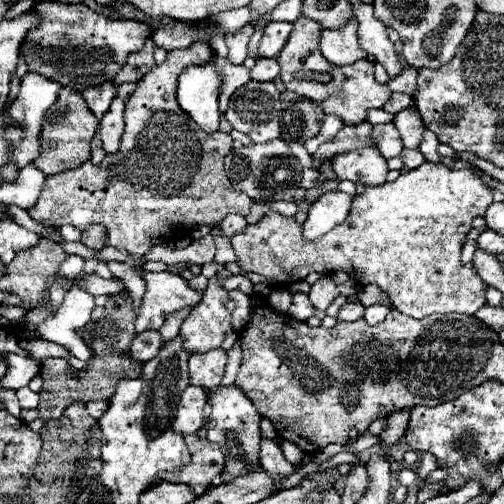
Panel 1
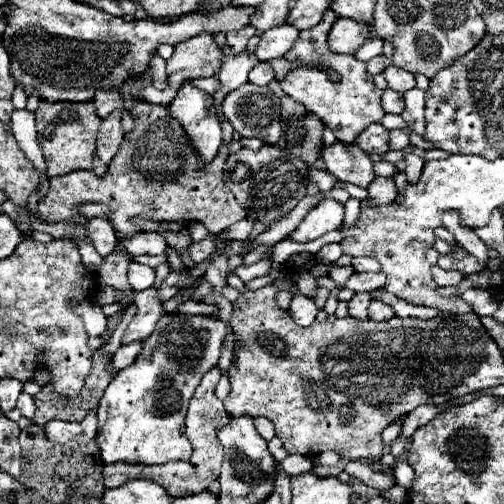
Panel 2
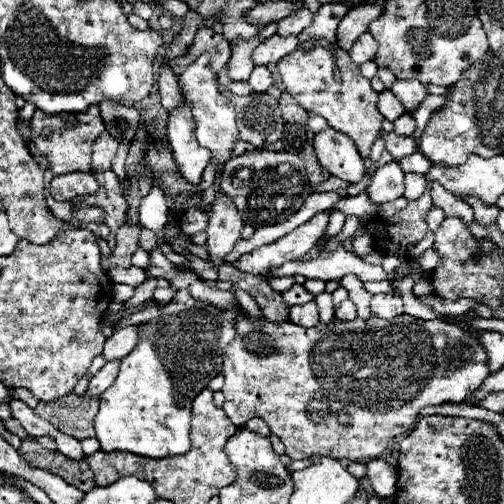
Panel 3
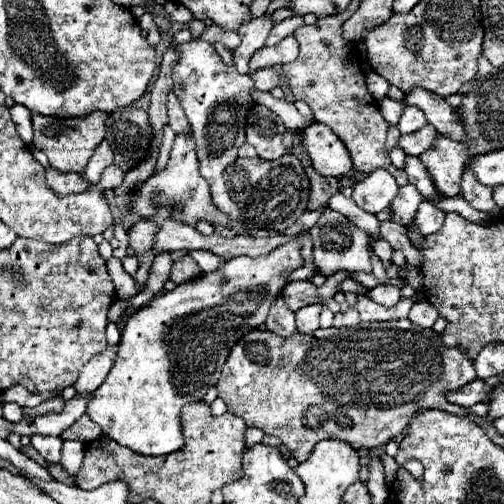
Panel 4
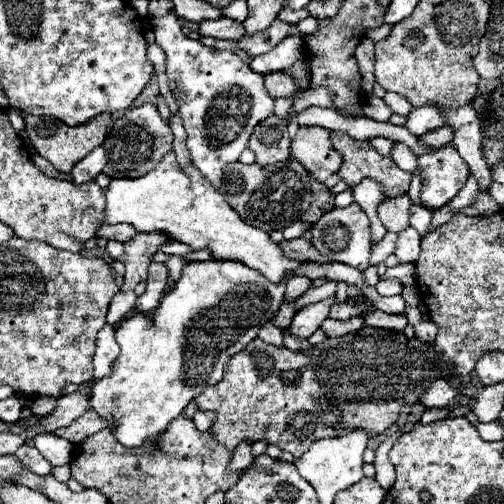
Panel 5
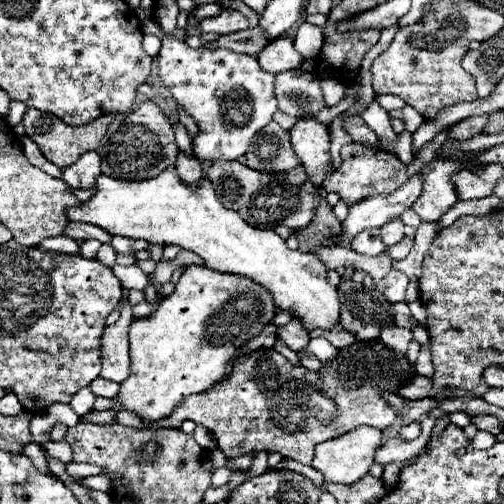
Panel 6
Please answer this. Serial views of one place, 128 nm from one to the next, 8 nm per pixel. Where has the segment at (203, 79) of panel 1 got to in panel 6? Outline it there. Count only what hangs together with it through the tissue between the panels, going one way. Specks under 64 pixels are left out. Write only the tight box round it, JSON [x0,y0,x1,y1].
[68,174,340,330]

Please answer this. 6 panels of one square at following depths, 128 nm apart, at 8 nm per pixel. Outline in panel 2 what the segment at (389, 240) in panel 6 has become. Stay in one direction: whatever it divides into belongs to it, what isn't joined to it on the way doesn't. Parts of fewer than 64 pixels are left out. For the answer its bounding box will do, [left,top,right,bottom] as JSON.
[404,154,424,182]

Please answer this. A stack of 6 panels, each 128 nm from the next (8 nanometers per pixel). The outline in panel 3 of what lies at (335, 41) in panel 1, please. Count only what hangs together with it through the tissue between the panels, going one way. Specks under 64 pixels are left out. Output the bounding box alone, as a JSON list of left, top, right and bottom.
[336,2,382,50]

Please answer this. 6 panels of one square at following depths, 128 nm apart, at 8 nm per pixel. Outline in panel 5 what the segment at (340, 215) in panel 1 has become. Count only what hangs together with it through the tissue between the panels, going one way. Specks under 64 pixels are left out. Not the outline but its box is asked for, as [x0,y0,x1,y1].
[90,260,404,448]

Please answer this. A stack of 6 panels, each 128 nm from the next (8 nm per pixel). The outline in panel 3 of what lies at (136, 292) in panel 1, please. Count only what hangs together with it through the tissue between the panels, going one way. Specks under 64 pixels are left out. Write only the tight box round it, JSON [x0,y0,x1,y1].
[110,266,148,286]

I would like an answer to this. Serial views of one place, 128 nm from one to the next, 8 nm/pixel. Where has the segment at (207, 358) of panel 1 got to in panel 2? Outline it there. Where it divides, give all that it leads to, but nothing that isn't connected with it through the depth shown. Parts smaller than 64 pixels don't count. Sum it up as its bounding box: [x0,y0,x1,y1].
[104,366,228,498]

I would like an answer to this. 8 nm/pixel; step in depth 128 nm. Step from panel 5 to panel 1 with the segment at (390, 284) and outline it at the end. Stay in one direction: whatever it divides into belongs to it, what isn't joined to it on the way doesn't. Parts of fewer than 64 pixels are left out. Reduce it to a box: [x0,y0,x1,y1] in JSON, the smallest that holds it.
[364,304,390,326]

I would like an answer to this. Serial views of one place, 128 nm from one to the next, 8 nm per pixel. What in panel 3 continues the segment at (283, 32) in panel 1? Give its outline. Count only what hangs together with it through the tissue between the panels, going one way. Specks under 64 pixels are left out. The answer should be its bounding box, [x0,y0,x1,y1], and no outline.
[252,34,298,64]

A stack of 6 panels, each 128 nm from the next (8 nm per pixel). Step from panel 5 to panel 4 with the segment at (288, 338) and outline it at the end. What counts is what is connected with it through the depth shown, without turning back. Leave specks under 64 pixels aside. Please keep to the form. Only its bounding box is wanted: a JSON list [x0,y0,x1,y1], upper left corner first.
[266,296,296,336]

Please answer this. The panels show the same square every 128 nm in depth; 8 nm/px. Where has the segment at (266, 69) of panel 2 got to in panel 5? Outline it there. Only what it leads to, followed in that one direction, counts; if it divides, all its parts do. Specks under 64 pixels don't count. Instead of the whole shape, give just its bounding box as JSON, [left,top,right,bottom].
[264,72,296,98]

